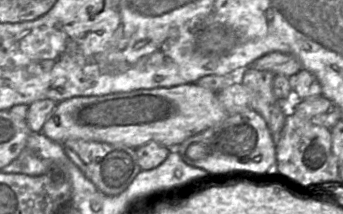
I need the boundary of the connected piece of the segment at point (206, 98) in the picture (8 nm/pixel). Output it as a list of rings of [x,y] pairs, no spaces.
[[[192,83],[104,96],[79,96],[65,99],[58,102],[47,117],[42,133],[59,143],[81,139],[120,144],[133,149],[149,142],[170,147],[180,145],[189,137],[220,124],[227,116],[217,93]]]

